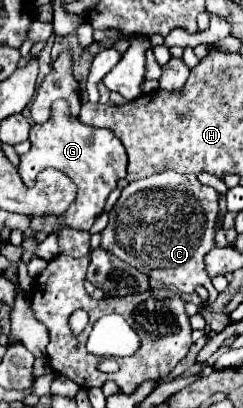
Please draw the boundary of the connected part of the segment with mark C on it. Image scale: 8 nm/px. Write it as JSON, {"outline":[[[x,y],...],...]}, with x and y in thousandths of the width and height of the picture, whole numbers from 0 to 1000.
{"outline":[[[667,419],[527,449],[444,527],[444,556],[420,566],[420,610],[675,703],[798,718],[831,699],[864,723],[872,713],[897,723],[831,640],[881,605],[881,537],[897,527],[897,468],[881,458],[831,453],[807,429]]]}

